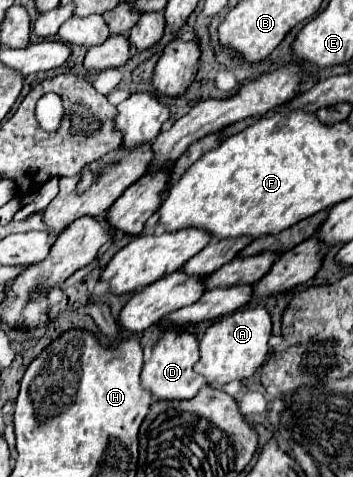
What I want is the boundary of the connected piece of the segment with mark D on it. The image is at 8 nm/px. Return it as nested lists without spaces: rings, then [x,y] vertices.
[[[169,328],[163,332],[161,340],[153,348],[151,360],[143,366],[141,372],[141,386],[149,390],[157,400],[187,400],[193,398],[205,380],[193,370],[199,362],[199,342],[195,336],[183,330]]]

